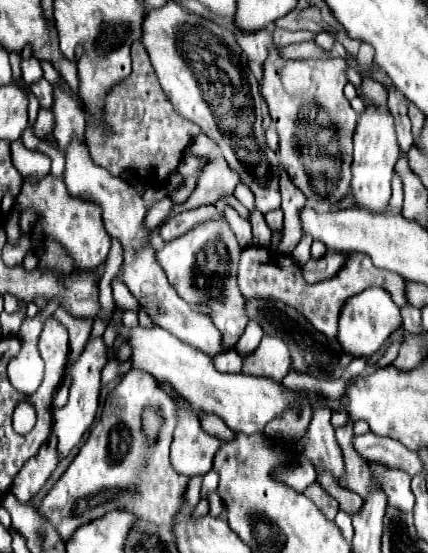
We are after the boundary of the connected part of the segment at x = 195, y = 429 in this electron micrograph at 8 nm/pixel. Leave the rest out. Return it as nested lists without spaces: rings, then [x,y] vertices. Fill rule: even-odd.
[[[158,382],[158,386],[172,398],[174,406],[176,406],[176,428],[174,428],[174,440],[172,440],[172,452],[170,452],[170,462],[174,466],[176,472],[184,474],[184,476],[204,476],[210,468],[212,468],[212,458],[220,446],[218,438],[212,438],[210,434],[206,434],[198,422],[196,410],[190,406],[190,402],[180,396],[172,384],[168,382]]]

